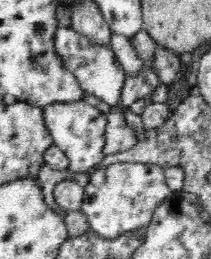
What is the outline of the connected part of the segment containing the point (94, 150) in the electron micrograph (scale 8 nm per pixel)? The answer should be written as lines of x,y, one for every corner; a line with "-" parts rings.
81,99
72,104
53,104
43,109
48,131
56,145
69,160
69,169
76,173
90,171
105,159
107,115

